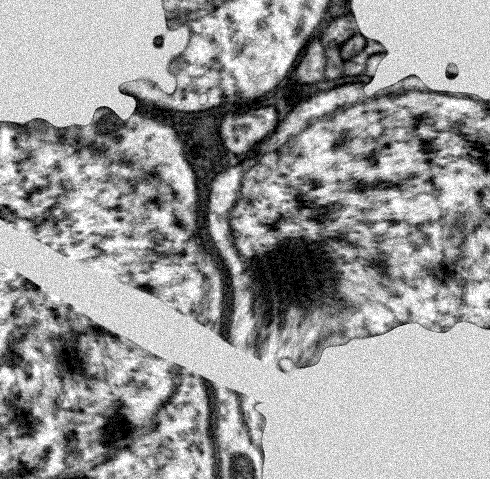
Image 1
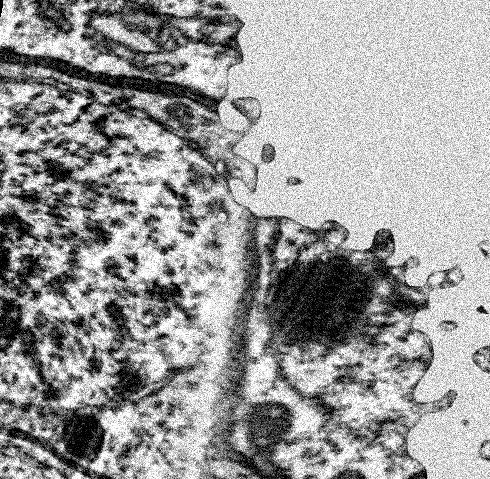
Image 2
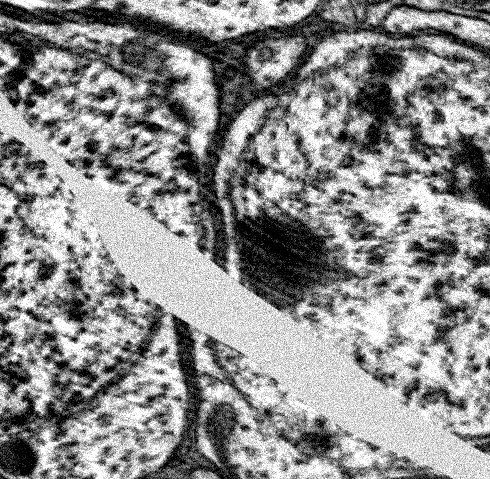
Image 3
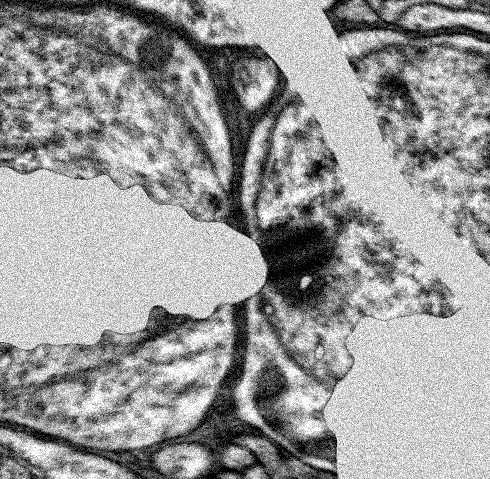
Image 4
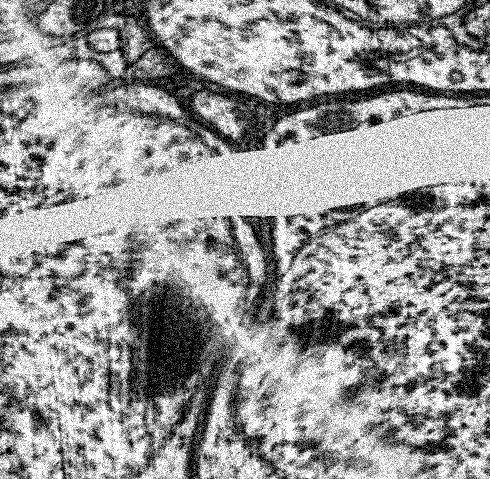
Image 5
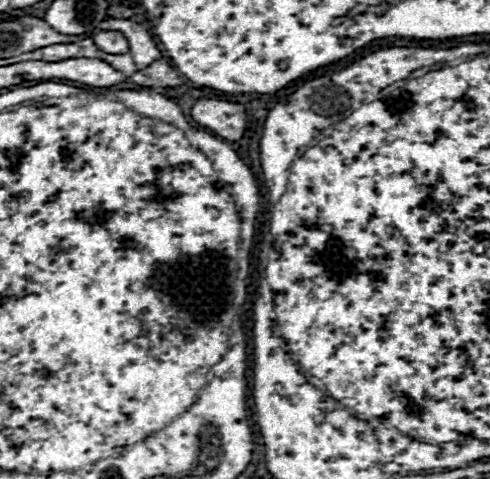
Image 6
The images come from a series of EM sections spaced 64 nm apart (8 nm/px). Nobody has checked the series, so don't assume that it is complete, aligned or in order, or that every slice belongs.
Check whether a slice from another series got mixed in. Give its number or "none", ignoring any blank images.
none

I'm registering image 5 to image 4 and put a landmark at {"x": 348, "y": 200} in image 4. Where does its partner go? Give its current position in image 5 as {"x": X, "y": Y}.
{"x": 117, "y": 251}

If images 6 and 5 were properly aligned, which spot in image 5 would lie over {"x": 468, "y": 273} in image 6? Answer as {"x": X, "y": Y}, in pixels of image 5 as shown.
{"x": 458, "y": 343}

